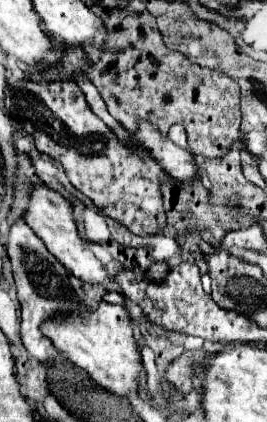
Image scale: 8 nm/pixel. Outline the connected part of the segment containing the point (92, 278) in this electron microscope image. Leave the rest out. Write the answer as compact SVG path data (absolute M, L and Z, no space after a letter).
M35 186L31 192L31 202L27 206L27 214L25 214L25 222L35 230L35 234L45 242L47 250L53 256L59 256L59 260L65 264L65 268L79 280L89 282L89 284L99 284L99 286L113 286L111 276L107 274L103 262L91 252L91 248L87 248L87 240L83 240L79 236L77 230L77 222L73 216L73 202L67 200L65 196L61 196L59 192L53 192L45 186Z

